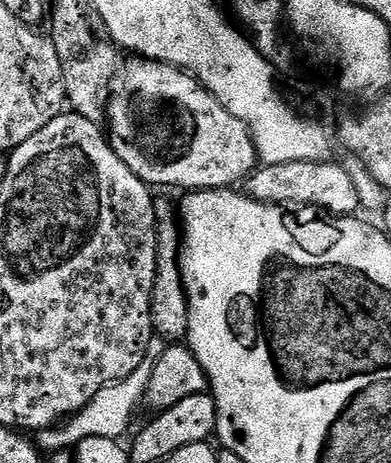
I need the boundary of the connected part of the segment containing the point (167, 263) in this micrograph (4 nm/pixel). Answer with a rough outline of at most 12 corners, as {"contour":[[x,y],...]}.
{"contour":[[156,198],[150,316],[157,339],[188,336],[178,206]]}

